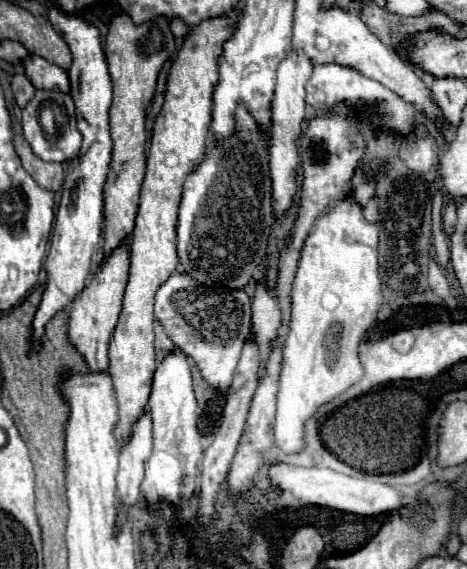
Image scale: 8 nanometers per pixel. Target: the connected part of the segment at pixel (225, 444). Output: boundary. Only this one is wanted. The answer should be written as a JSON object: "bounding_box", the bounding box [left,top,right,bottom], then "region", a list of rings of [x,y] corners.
{"bounding_box":[199,335,261,523],"region":[[[249,335],[247,341],[245,341],[245,345],[243,345],[243,351],[241,351],[237,369],[235,369],[235,377],[233,377],[231,389],[227,391],[227,405],[225,405],[225,409],[223,409],[223,419],[221,419],[221,425],[219,425],[219,435],[215,437],[213,445],[205,451],[205,457],[203,457],[203,461],[201,461],[201,501],[199,501],[201,523],[209,523],[211,515],[213,515],[213,501],[215,501],[215,495],[217,495],[219,485],[221,485],[221,481],[225,479],[229,467],[231,467],[233,455],[235,455],[237,445],[239,445],[239,439],[241,439],[241,435],[243,435],[245,421],[247,421],[247,413],[249,413],[249,407],[251,407],[251,399],[253,399],[253,393],[255,393],[257,383],[259,383],[259,369],[261,369],[259,363],[261,363],[259,345],[255,343],[255,337]]]}

